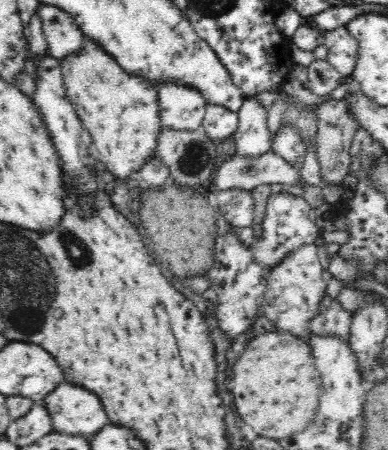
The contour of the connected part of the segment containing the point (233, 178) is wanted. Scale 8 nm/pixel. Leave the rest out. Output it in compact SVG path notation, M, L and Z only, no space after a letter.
M269 151L256 159L234 155L223 162L213 183L218 191L234 188L251 191L262 184L297 187L301 184L301 176L298 169Z

